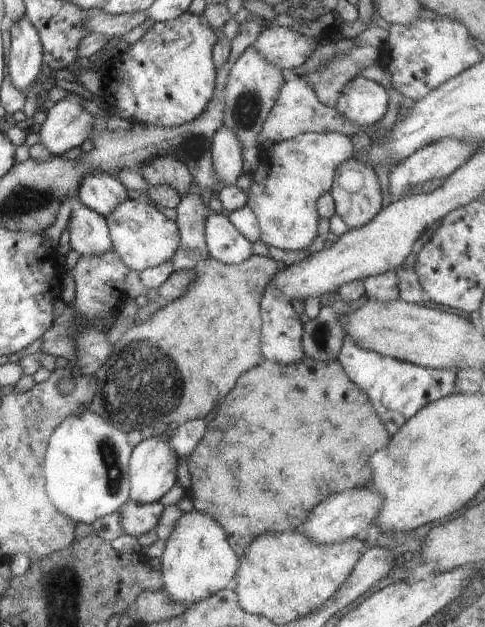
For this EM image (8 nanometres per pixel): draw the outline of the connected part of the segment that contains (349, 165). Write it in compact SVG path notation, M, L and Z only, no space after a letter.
M354 156L342 162L335 171L333 184L330 190L338 214L351 229L358 229L366 225L383 208L382 190L376 170L368 167L363 160Z

